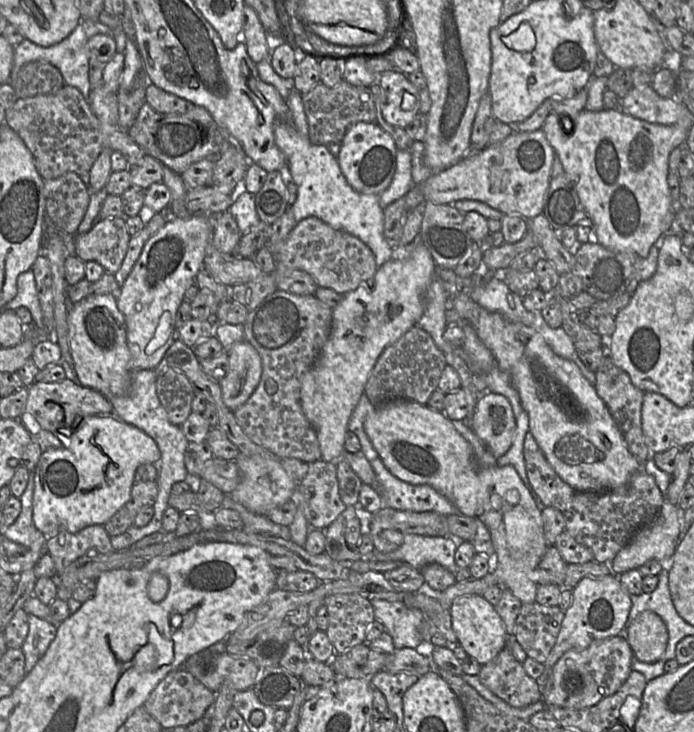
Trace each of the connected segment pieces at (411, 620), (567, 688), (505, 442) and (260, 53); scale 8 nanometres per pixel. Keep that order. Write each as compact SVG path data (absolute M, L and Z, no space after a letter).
M374 599L375 620L381 622L392 639L395 649L414 648L423 643L424 614L402 601Z
M622 634L594 640L584 649L568 650L554 664L543 683L542 700L545 705L571 709L593 706L614 694L626 681L632 671L633 657L633 651Z
M481 393L471 415L471 429L495 458L504 455L516 432L516 420L509 400L498 393Z
M248 5L243 7L242 35L249 57L255 63L269 59L270 52L267 42L267 31L257 13Z

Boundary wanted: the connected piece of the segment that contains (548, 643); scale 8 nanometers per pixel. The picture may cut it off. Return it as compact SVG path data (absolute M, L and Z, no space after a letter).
M537 602L522 604L513 637L528 657L545 663L556 642L564 614L558 606Z

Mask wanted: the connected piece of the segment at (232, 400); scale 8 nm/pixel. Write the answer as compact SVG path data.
M245 339L233 344L228 358L228 372L220 386L224 404L234 412L246 403L257 388L262 374L262 360Z

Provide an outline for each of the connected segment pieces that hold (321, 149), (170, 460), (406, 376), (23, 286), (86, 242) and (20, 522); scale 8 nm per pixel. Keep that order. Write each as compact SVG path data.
M297 89L292 90L285 102L289 114L286 119L276 122L274 138L276 145L287 158L287 178L297 186L297 199L291 206L295 221L315 216L334 229L354 235L371 249L376 266L382 266L393 257L395 247L384 235L384 209L380 206L379 195L356 191L347 182L338 159L331 154L328 147L310 141L302 94Z
M154 369L147 370L136 370L132 371L131 374L131 384L129 387L129 392L124 396L105 396L107 399L111 402L113 406L113 412L109 414L104 415L91 415L91 416L110 416L111 418L119 421L119 422L126 422L128 424L131 424L142 431L144 431L146 434L148 434L150 437L154 439L154 441L157 443L158 448L161 453L161 469L159 471L159 475L157 478L158 483L158 497L155 502L154 507L154 516L151 519L151 521L144 527L136 527L131 526L129 527L123 534L120 534L118 536L111 536L111 543L115 551L122 551L128 549L131 545L135 544L136 542L142 540L144 537L151 535L153 533L156 533L160 530L162 530L162 519L165 510L169 507L168 499L170 494L172 493L172 486L176 482L182 482L185 480L186 476L188 475L188 471L185 466L185 452L186 448L189 444L189 441L185 437L182 429L180 426L177 426L170 422L168 418L168 414L164 407L162 406L158 395L156 391L156 380L157 375L154 371Z
M413 326L382 352L370 372L364 393L374 406L395 399L412 400L426 405L432 393L437 390L446 365L444 353L432 337L422 328Z
M32 269L18 276L17 295L5 305L4 309L15 311L19 307L26 307L30 311L35 327L43 327L43 314Z
M125 217L98 219L89 231L75 234L75 256L83 262L96 261L105 272L115 274L131 238L125 221Z
M35 470L30 472L26 490L20 497L22 510L16 521L4 527L2 533L11 541L37 552L46 552L48 537L38 530L33 522L33 496L35 488Z

